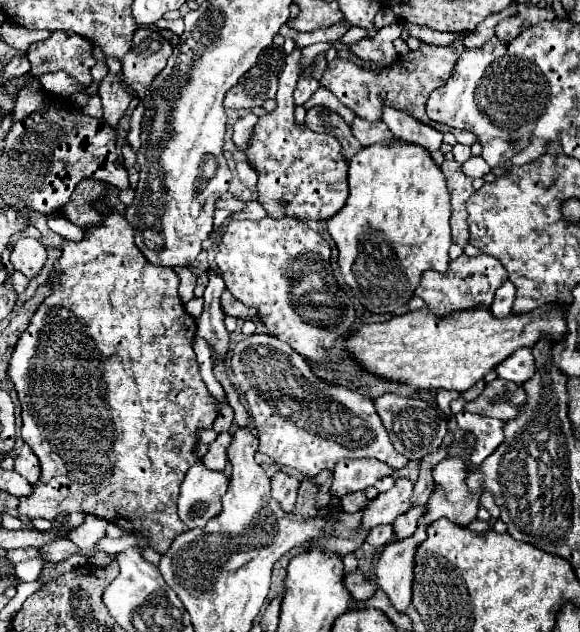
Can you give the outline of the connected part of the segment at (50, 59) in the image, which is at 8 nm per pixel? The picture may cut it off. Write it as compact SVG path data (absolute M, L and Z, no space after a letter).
M53 32L47 40L29 46L31 74L41 78L47 72L67 72L75 76L81 88L87 88L91 84L91 68L95 66L91 48L93 44L83 36Z

